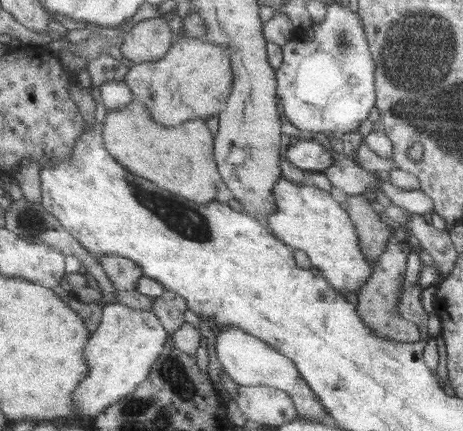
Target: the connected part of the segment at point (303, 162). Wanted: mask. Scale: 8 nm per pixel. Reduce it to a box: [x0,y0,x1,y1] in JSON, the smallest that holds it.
[284,139,332,172]

